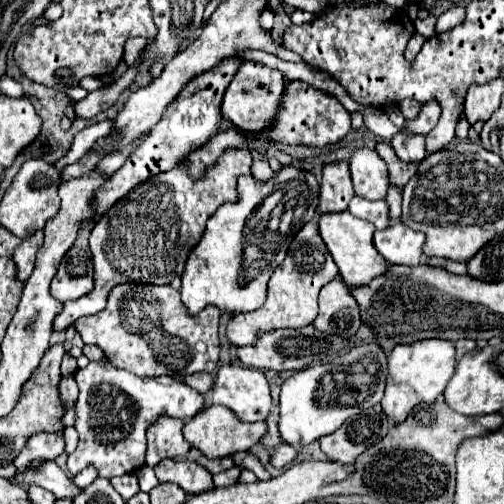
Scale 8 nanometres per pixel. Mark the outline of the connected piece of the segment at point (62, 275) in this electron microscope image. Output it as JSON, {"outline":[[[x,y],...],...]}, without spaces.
{"outline":[[[86,231],[84,235],[82,233],[78,235],[76,243],[64,255],[56,277],[52,279],[50,295],[60,303],[66,303],[68,299],[80,299],[82,295],[90,293],[94,287],[92,253],[84,243],[86,237],[88,237]]]}

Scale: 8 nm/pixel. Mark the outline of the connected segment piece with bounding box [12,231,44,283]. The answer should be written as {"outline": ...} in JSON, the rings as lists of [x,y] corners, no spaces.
{"outline":[[[36,231],[14,249],[12,261],[16,263],[16,279],[20,279],[22,283],[28,281],[34,269],[34,259],[36,259],[36,251],[40,249],[40,243],[44,243],[44,233]]]}

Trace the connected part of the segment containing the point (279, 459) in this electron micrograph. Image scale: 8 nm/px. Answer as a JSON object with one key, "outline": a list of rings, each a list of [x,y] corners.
{"outline":[[[280,445],[278,449],[276,449],[276,453],[272,455],[272,465],[274,467],[284,467],[284,465],[288,465],[288,463],[292,463],[294,459],[296,459],[296,449],[294,447],[290,447],[290,445]]]}

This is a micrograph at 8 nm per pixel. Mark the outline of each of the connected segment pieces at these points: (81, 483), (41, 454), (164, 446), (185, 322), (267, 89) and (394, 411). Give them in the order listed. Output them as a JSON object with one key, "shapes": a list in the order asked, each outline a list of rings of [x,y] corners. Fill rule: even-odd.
{"shapes":[[[[86,467],[86,469],[80,471],[78,475],[74,475],[74,483],[76,483],[78,487],[86,487],[86,485],[92,483],[96,477],[98,477],[98,473],[96,473],[92,467]]],[[[36,433],[28,439],[22,453],[16,457],[14,465],[18,469],[24,469],[26,463],[34,459],[56,459],[60,453],[64,453],[64,437],[60,433]]],[[[160,417],[148,429],[146,465],[154,467],[162,459],[182,459],[190,451],[190,443],[182,437],[182,421],[172,417]]],[[[124,283],[112,289],[108,297],[106,309],[94,313],[90,317],[78,319],[74,329],[82,335],[82,341],[88,345],[98,345],[114,367],[126,369],[136,375],[170,375],[170,377],[186,377],[192,373],[212,373],[216,369],[220,355],[218,336],[220,311],[216,307],[206,307],[198,315],[190,317],[184,303],[180,301],[180,293],[170,285],[144,285],[144,283]]],[[[246,61],[240,71],[234,75],[232,83],[228,85],[226,93],[224,93],[224,101],[222,101],[222,115],[232,121],[238,129],[242,131],[264,131],[266,127],[270,127],[280,99],[284,93],[284,79],[280,71],[268,69],[262,63],[254,63],[254,61]]],[[[424,339],[408,345],[396,345],[388,355],[388,375],[386,375],[386,391],[380,401],[384,415],[388,421],[402,423],[408,413],[420,405],[422,401],[438,399],[450,377],[454,375],[454,343],[442,339]]]]}

